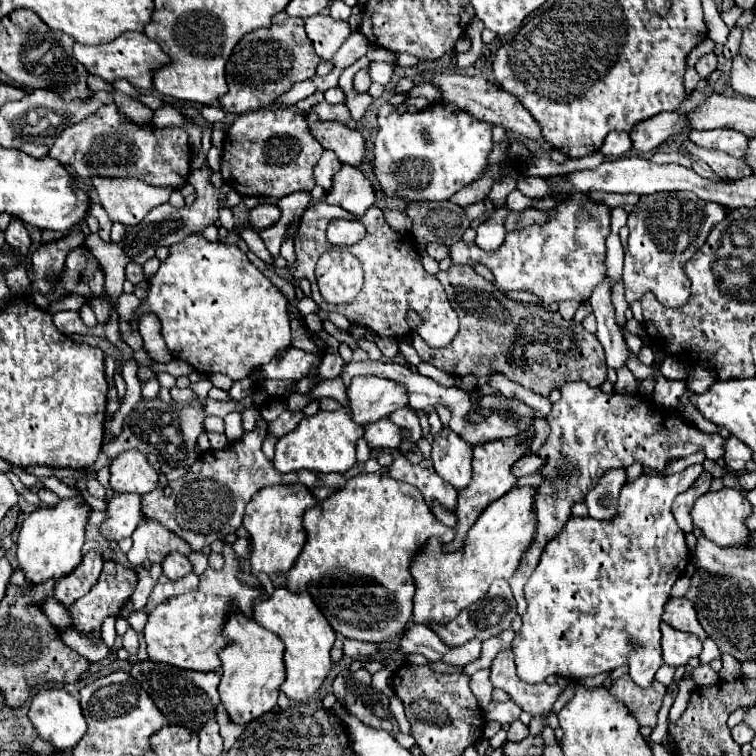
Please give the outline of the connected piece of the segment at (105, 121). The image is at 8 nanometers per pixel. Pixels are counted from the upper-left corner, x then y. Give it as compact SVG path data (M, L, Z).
M104 105L82 123L66 127L52 145L50 157L58 159L70 173L80 177L138 177L148 185L182 187L190 173L190 145L182 129L154 129L126 119L116 105Z

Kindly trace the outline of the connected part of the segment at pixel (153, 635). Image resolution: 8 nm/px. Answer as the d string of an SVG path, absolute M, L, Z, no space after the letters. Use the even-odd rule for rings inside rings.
M230 545L222 549L224 567L216 571L208 565L208 569L200 575L200 587L196 591L176 595L154 607L144 627L144 639L148 645L148 657L154 663L166 663L180 669L190 671L218 671L220 669L220 647L226 647L228 639L222 637L222 623L230 609L236 605L246 615L252 615L252 601L260 595L262 587L250 587L236 579L238 561Z

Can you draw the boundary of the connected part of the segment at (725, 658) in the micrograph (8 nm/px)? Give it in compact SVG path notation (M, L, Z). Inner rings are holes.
M723 653L722 657L722 669L718 672L721 681L732 682L738 677L741 677L740 662L731 655Z

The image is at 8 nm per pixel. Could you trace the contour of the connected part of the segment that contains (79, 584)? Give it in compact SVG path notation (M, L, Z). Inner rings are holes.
M88 551L82 557L82 563L70 575L66 575L62 583L56 583L54 599L62 605L74 603L96 585L100 571L102 571L102 555L96 551Z

